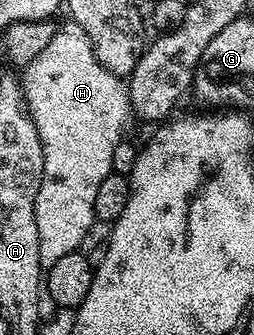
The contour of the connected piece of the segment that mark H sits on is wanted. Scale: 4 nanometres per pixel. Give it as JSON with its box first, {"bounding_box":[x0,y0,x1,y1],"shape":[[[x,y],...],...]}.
{"bounding_box":[20,21,132,269],"shape":[[[66,21],[63,27],[59,26],[55,30],[52,41],[48,41],[48,45],[40,52],[40,57],[36,57],[21,72],[20,82],[26,98],[26,107],[30,110],[30,116],[36,125],[36,133],[40,133],[40,145],[44,151],[44,173],[40,181],[40,193],[36,193],[36,229],[40,233],[40,265],[43,269],[47,269],[60,260],[60,257],[77,252],[82,247],[80,245],[85,241],[90,226],[95,226],[94,206],[96,205],[96,193],[100,189],[100,181],[104,181],[104,177],[108,177],[114,171],[112,153],[116,150],[116,145],[123,142],[125,135],[122,134],[125,133],[126,126],[132,123],[130,89],[124,82],[123,76],[113,75],[104,65],[100,65],[92,49],[92,41],[86,36],[84,29],[80,29],[80,25],[76,25],[73,21]]]}

